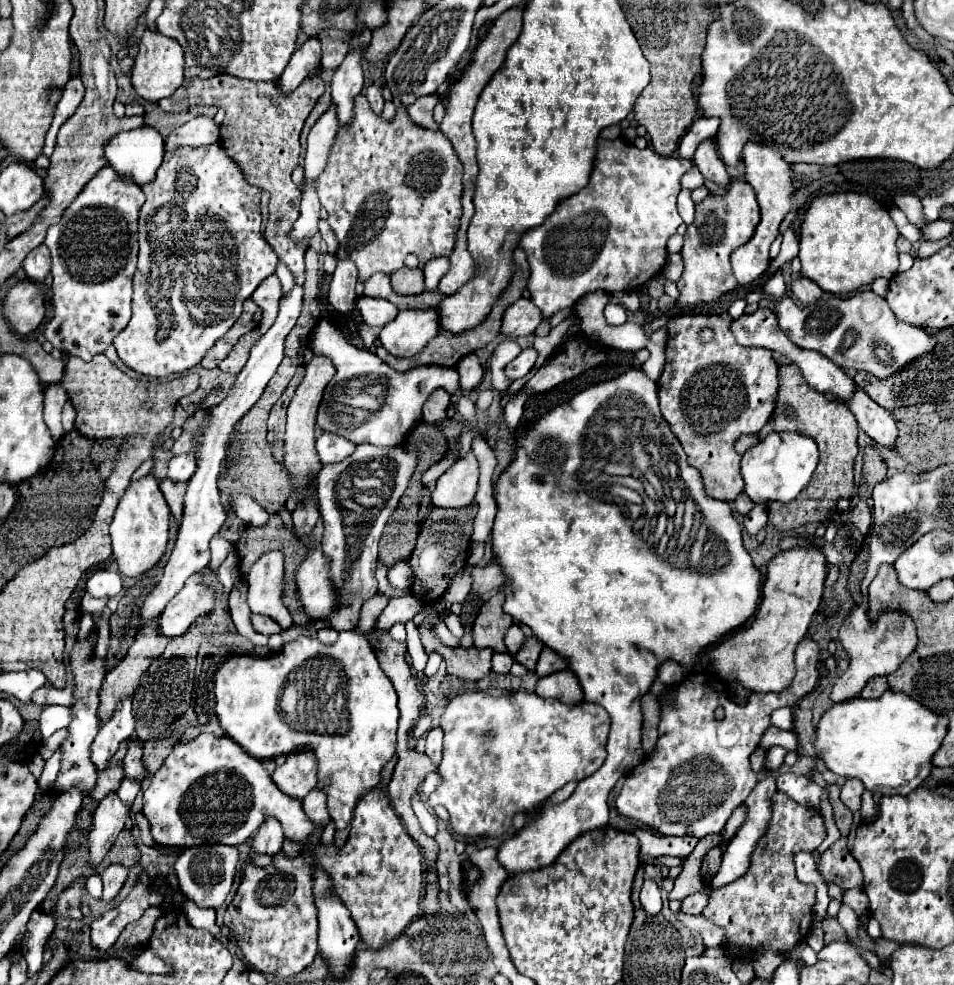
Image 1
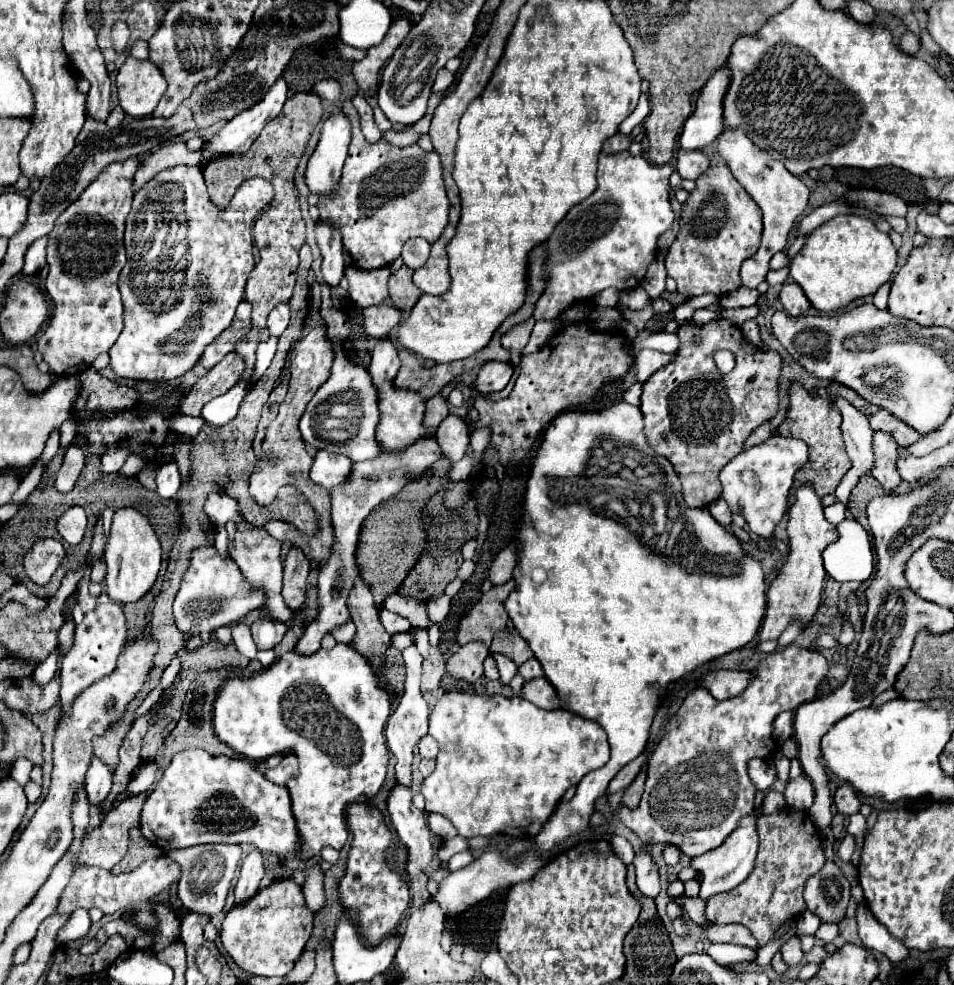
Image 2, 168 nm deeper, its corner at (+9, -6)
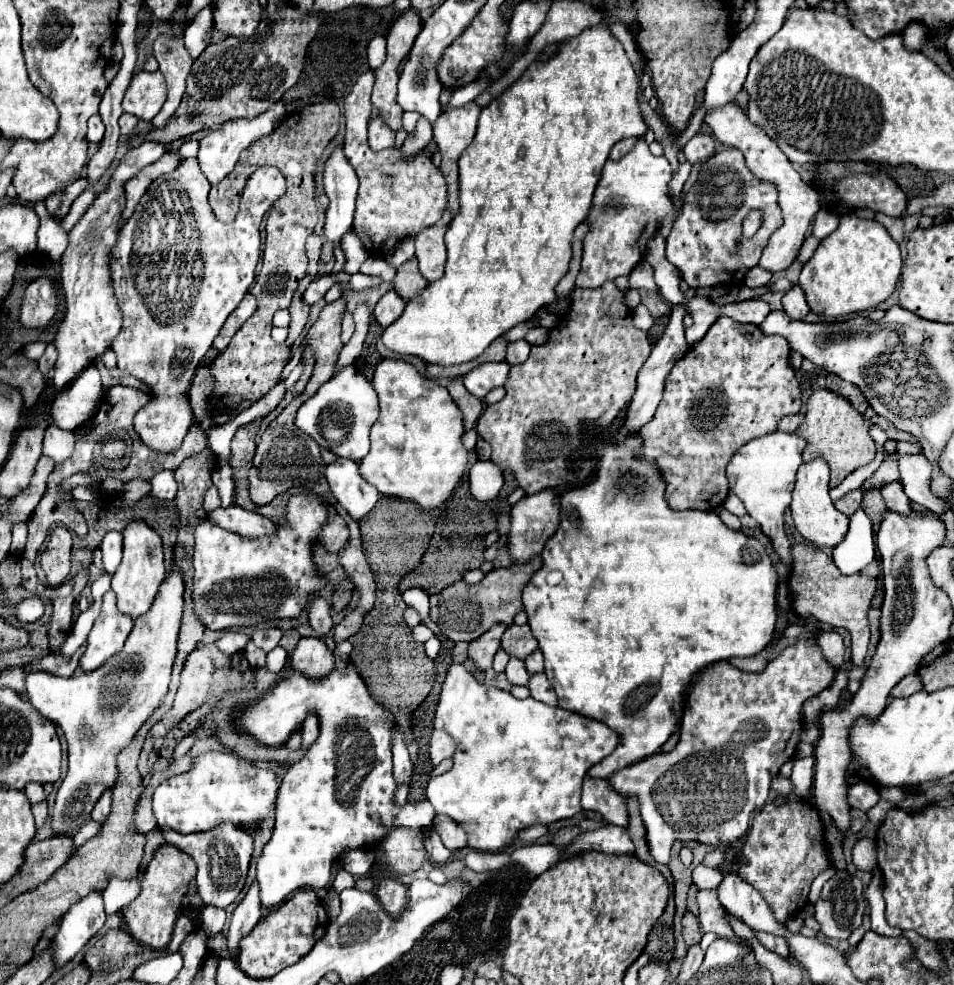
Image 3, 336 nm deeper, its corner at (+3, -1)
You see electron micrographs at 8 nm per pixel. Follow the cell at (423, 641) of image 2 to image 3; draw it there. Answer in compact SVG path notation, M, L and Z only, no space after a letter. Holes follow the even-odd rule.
M408 589L408 591L404 591L404 593L402 593L402 597L404 597L404 601L406 601L406 605L408 605L408 607L412 607L412 609L416 609L416 611L418 611L420 621L424 623L424 621L428 619L428 615L430 615L430 607L428 607L428 593L426 593L426 591L422 591L422 589Z

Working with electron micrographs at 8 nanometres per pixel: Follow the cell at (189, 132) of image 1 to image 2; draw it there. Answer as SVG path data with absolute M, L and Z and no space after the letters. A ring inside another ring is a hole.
M184 144L162 146L156 152L152 152L148 156L148 160L142 160L140 170L134 174L132 186L134 186L134 190L138 190L162 170L174 168L176 164L198 164L198 162L200 162L200 152L190 152L190 150L186 150Z

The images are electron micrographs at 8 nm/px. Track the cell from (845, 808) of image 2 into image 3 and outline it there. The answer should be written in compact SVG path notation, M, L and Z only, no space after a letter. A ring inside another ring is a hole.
M862 781L862 783L856 783L856 785L848 787L848 803L854 809L868 811L870 807L874 807L878 803L878 799L880 799L878 787L872 785L872 783Z

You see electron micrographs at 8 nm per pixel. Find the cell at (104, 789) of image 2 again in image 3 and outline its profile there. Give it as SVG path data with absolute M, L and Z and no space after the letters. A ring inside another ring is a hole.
M106 789L106 791L100 795L100 799L96 801L96 805L94 805L94 809L92 809L92 819L94 819L94 821L100 821L100 823L106 821L108 813L110 813L110 803L112 803L110 797L112 797L112 793L110 793L110 789Z

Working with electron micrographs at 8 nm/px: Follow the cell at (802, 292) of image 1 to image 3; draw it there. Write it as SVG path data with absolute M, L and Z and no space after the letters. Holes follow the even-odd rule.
M792 285L790 291L784 293L782 297L782 305L784 305L784 311L792 317L792 319L804 319L810 311L808 307L808 301L806 301L806 295L800 291L802 287L800 285Z

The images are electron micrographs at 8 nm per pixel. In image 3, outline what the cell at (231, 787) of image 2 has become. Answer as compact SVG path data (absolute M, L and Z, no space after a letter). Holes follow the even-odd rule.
M206 751L194 757L194 765L190 771L170 777L160 787L156 787L152 795L152 809L154 809L154 817L160 829L168 827L168 829L188 835L188 833L214 829L214 825L222 825L222 823L232 823L236 827L246 827L252 823L262 825L268 817L276 813L276 799L278 799L278 777L272 769L256 767L254 763L238 759L236 755L230 755L230 753Z

